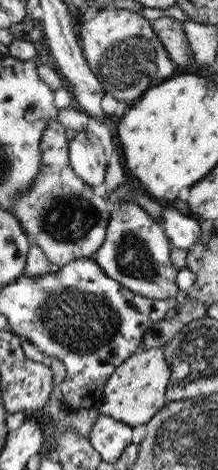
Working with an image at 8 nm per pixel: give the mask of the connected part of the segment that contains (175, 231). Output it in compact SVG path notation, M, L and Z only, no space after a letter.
M165 205L162 213L161 226L164 227L164 232L168 236L168 240L171 242L171 247L182 249L183 251L188 251L198 243L202 234L202 223L197 220L194 216L183 215L181 211L173 209L173 207L168 207Z

